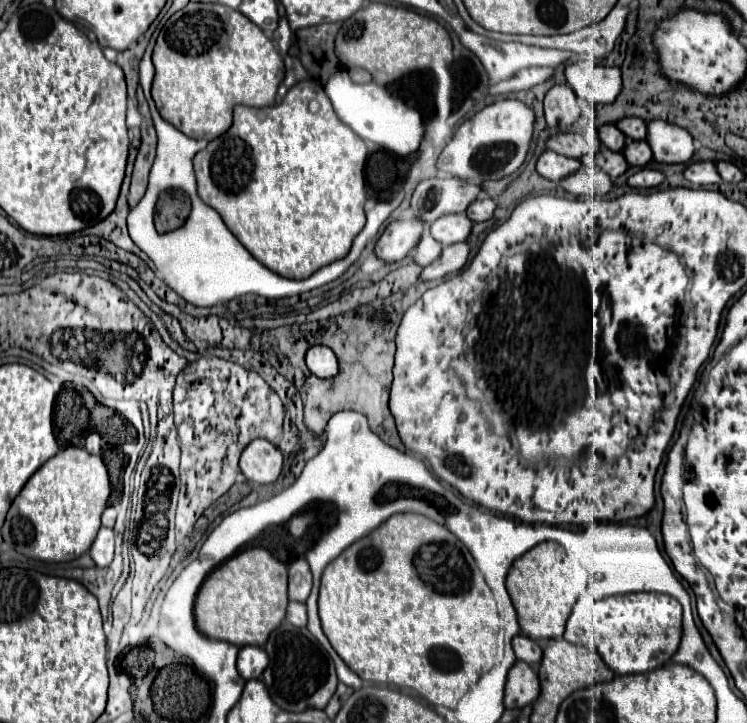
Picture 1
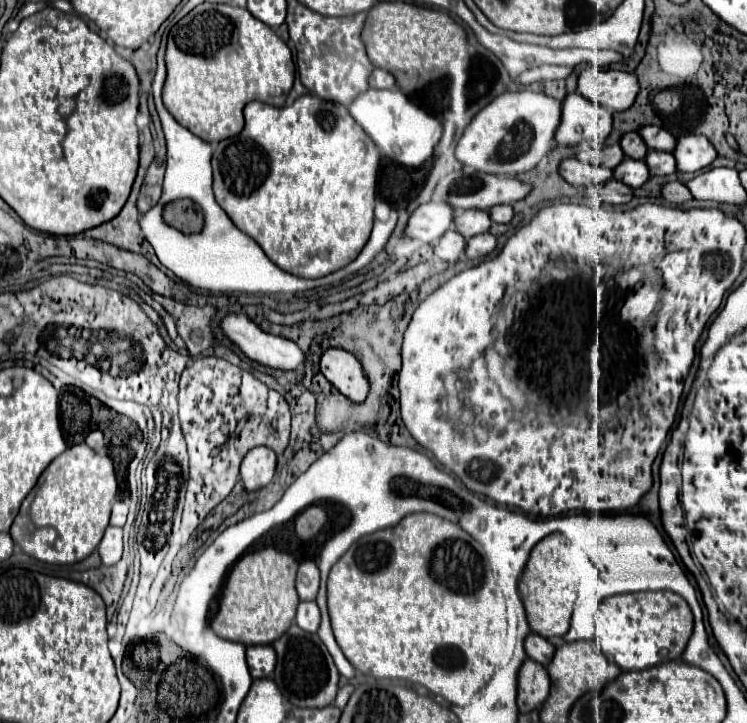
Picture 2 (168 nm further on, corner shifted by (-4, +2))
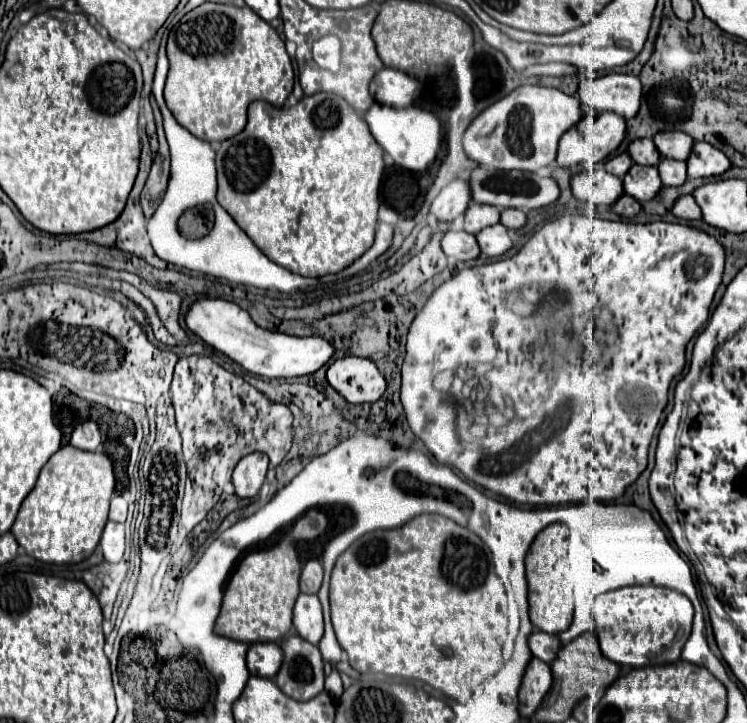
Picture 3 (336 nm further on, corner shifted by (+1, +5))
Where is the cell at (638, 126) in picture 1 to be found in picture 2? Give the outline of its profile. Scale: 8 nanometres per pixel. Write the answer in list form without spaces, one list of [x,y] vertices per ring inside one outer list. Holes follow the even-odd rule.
[[[644,126],[640,130],[642,138],[646,140],[646,146],[650,150],[662,150],[662,152],[674,152],[674,146],[676,146],[676,136],[672,136],[668,130],[660,128],[658,126]]]

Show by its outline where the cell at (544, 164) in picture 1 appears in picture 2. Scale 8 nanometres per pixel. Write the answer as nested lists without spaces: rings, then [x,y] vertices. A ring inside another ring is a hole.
[[[568,158],[560,166],[562,178],[572,184],[574,188],[588,188],[588,186],[604,186],[606,182],[614,180],[614,172],[610,168],[584,164],[576,158]]]

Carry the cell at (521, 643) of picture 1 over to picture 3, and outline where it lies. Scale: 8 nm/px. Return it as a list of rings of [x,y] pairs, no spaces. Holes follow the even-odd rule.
[[[533,631],[529,635],[529,649],[531,649],[533,657],[537,657],[545,663],[551,663],[559,651],[559,637],[541,633],[541,631]]]

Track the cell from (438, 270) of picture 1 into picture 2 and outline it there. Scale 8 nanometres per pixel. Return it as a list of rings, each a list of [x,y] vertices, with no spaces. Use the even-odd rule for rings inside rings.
[[[486,232],[486,234],[478,234],[474,238],[468,240],[468,246],[466,246],[466,258],[482,258],[482,256],[488,256],[496,250],[498,246],[498,236]]]

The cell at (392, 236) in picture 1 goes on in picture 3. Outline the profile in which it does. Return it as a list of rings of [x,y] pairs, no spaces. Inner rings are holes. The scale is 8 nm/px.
[[[455,179],[447,187],[443,187],[441,193],[433,199],[429,207],[429,215],[443,223],[455,221],[457,217],[465,213],[469,199],[471,195],[469,195],[469,185],[465,183],[465,179]]]

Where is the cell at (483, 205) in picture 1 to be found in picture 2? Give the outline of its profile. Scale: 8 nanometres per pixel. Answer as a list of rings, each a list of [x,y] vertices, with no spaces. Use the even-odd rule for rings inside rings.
[[[506,204],[494,206],[494,208],[488,210],[488,212],[490,212],[492,222],[500,222],[500,224],[508,224],[508,222],[512,222],[512,218],[514,218],[514,210],[512,210],[512,206],[506,206]]]

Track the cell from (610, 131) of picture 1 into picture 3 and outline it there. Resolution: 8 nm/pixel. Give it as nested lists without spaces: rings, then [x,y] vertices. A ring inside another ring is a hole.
[[[637,139],[629,143],[629,155],[639,165],[657,165],[659,151],[651,139]]]

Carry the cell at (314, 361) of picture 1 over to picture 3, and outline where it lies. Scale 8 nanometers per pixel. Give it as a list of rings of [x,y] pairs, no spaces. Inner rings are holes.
[[[341,357],[327,367],[329,385],[349,403],[373,403],[385,393],[385,379],[373,361]]]

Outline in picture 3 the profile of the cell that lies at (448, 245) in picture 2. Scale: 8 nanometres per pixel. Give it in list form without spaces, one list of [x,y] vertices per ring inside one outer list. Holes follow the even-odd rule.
[[[453,229],[447,231],[441,239],[441,249],[447,257],[457,259],[457,261],[469,261],[469,259],[479,257],[475,235],[467,231],[453,231]]]

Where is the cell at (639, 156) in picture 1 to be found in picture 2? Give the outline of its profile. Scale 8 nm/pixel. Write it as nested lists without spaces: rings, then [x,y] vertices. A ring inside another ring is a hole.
[[[648,150],[646,164],[650,168],[650,174],[656,176],[670,176],[676,172],[676,162],[670,152],[658,152],[658,150]]]

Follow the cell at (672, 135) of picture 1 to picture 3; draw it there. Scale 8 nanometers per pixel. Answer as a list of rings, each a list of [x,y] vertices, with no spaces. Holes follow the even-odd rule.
[[[705,141],[693,143],[691,155],[687,159],[687,177],[691,177],[691,179],[713,177],[713,175],[721,175],[729,167],[731,167],[731,163],[723,151],[715,149],[713,145],[709,145]]]

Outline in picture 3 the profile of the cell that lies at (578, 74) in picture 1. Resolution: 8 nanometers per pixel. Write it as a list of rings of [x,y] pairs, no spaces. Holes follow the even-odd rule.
[[[609,73],[599,79],[579,77],[579,97],[591,109],[603,113],[613,111],[623,119],[633,117],[641,103],[641,81],[635,75]]]

